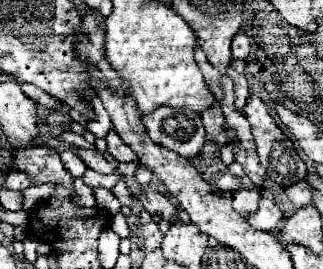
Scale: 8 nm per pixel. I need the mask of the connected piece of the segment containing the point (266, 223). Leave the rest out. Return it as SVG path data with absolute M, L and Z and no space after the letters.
M261 199L259 201L259 209L251 215L247 215L247 221L251 223L253 229L259 229L259 231L273 231L275 227L281 225L283 221L283 213L281 209L271 201L271 199Z

